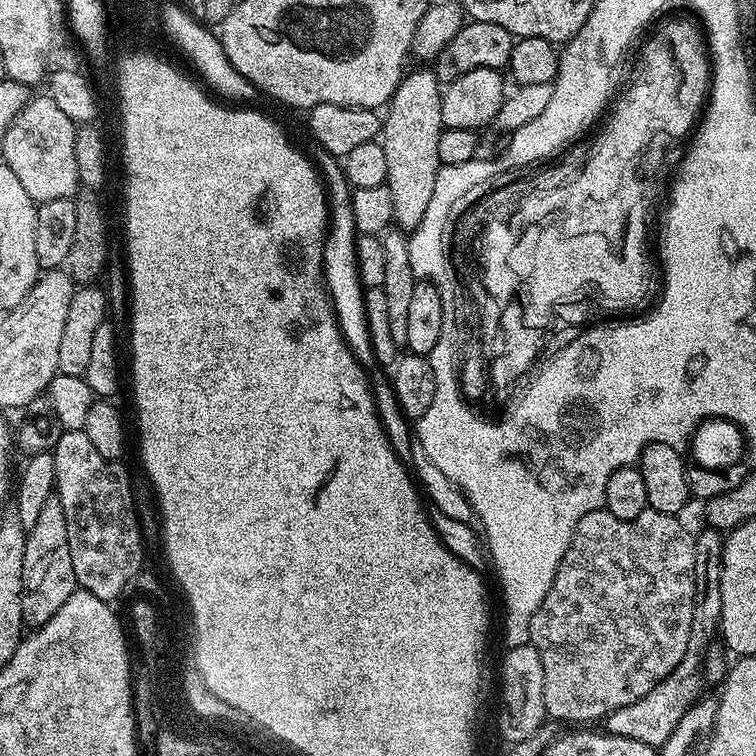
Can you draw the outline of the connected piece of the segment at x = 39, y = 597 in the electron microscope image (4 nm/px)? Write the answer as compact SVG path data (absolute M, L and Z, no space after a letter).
M53 495L46 498L41 513L38 514L38 522L34 522L32 528L27 529L26 554L22 558L22 614L24 623L28 626L39 626L50 622L58 609L70 598L70 594L77 591L78 585L74 578L74 562L70 562L70 538L66 534L66 510L62 510L62 502L59 496Z

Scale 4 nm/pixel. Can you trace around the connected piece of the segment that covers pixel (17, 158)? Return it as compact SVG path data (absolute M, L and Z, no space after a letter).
M46 94L29 99L28 105L14 118L10 130L6 130L6 142L2 145L3 163L14 170L18 182L26 194L37 204L54 198L75 197L81 187L78 178L78 158L74 154L74 138L77 121L66 118L58 106Z

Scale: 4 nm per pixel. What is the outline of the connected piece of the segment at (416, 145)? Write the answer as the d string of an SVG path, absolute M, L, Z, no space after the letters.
M420 66L417 72L409 71L400 81L382 116L382 143L386 150L387 185L390 198L394 198L394 224L408 234L422 222L442 166L438 158L438 138L445 129L441 95L442 85L435 71Z

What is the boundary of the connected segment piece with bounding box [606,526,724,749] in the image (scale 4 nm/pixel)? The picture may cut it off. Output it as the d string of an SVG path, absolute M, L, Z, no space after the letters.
M707 526L701 528L701 532L697 531L694 536L696 542L694 546L696 605L694 606L692 637L682 662L667 678L662 682L658 682L658 686L654 686L654 690L650 690L650 694L646 694L646 698L638 698L638 702L630 702L630 706L622 706L606 717L606 730L610 734L621 736L622 738L634 738L634 742L646 742L646 746L654 749L659 749L660 745L666 742L666 738L670 738L670 734L674 734L678 722L682 722L682 714L686 714L686 710L690 710L690 706L700 699L702 695L702 689L700 689L700 684L702 685L702 665L705 662L705 655L710 648L708 647L708 639L712 635L715 637L720 627L720 615L722 614L722 586L720 585L720 579L722 578L722 566L724 565L722 562L724 536L714 528Z

